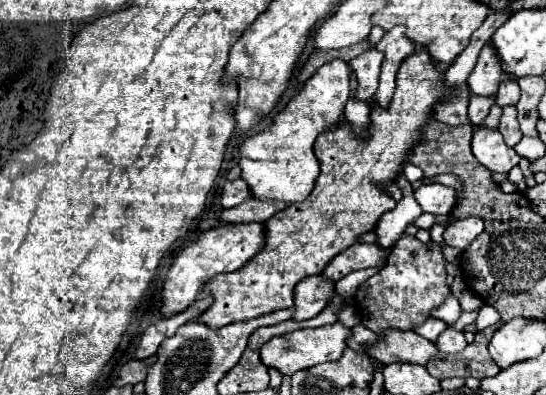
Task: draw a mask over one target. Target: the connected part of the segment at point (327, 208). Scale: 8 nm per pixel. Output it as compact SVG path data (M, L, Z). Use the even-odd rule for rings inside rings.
M419 47L401 63L395 83L389 107L375 105L373 99L367 101L371 107L367 137L359 137L345 119L317 137L315 155L321 163L321 175L311 195L307 201L275 213L265 223L265 247L247 265L233 273L213 277L203 287L215 301L203 311L199 321L211 327L223 327L293 307L293 289L303 277L321 273L337 253L359 243L363 233L375 231L383 213L395 209L397 201L385 189L397 181L411 147L419 143L425 125L433 119L435 105L451 95L451 87L445 85L443 73L427 53L427 47Z

